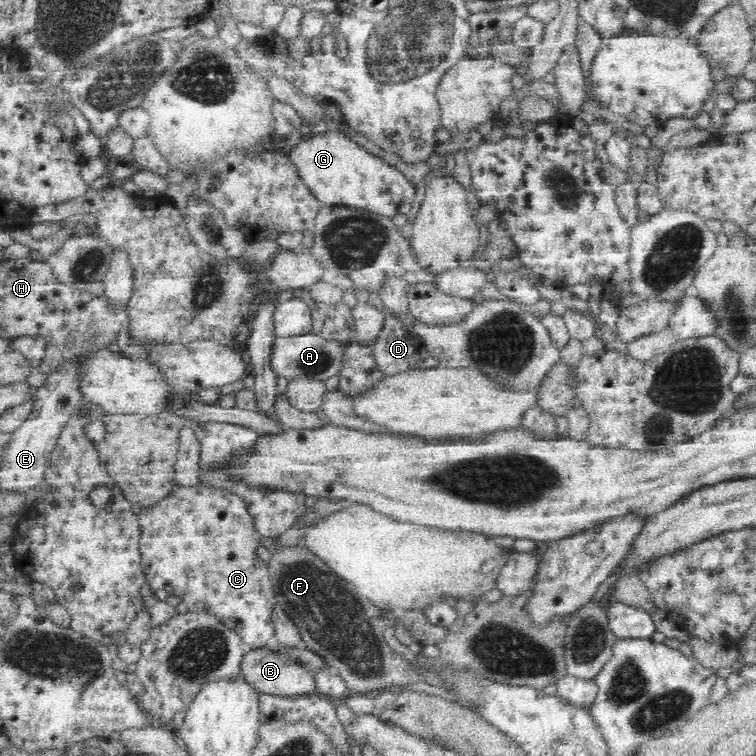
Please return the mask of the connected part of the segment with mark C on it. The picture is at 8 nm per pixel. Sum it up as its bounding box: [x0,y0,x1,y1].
[138,483,277,654]

